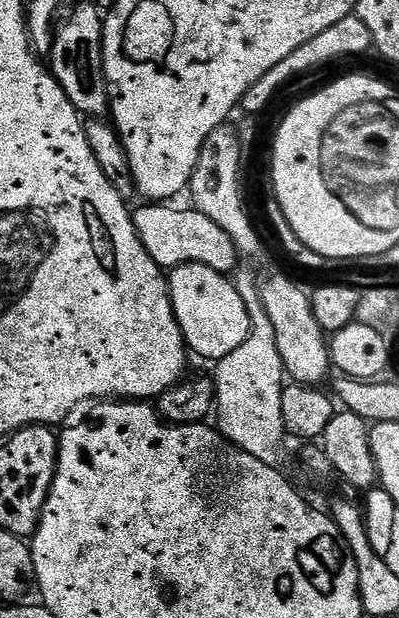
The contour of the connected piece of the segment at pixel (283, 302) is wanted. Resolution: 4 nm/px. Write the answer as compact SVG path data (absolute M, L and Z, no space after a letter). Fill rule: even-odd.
M276 274L271 278L272 275L263 283L261 297L265 311L277 330L278 352L281 353L287 377L296 384L320 386L328 370L333 369L333 364L328 354L329 339L314 316L311 297L303 294L284 274Z

